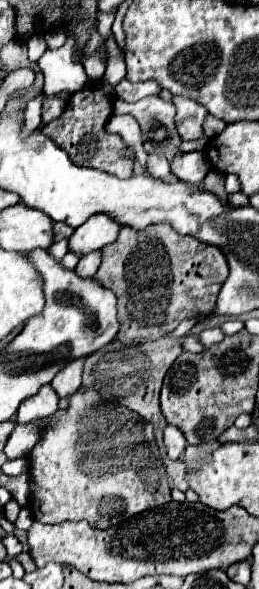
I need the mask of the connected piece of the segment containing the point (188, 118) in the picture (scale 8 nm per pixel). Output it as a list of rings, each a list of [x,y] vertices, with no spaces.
[[[173,96],[173,106],[177,110],[175,114],[175,126],[177,126],[177,132],[183,140],[197,140],[203,136],[203,120],[207,116],[207,110],[197,104],[195,100],[191,98],[185,98],[185,96]]]

